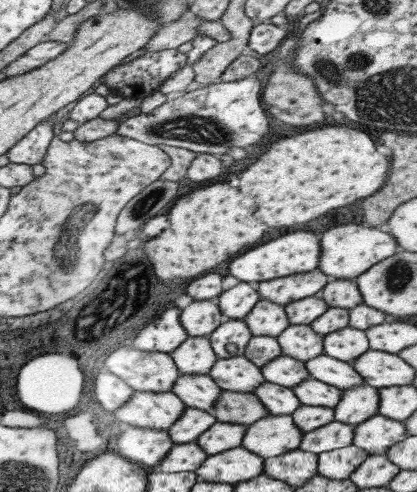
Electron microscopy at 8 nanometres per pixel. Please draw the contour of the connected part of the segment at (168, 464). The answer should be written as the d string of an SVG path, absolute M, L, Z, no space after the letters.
M194 443L172 444L169 453L161 459L154 470L159 473L181 473L195 471L207 456Z

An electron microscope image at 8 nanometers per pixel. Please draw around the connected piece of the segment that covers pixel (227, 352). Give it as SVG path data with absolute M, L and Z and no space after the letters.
M225 319L207 337L212 351L219 359L241 356L252 334L249 334L249 329L241 320Z

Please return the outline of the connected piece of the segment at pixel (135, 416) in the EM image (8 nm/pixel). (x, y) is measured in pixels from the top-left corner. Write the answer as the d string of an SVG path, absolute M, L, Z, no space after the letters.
M133 391L129 400L113 411L124 426L167 431L181 416L184 404L167 392Z

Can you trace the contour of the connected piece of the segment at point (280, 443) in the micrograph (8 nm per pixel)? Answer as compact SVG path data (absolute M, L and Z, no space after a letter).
M265 416L247 428L240 447L265 459L295 450L299 440L301 432L293 426L291 416Z

